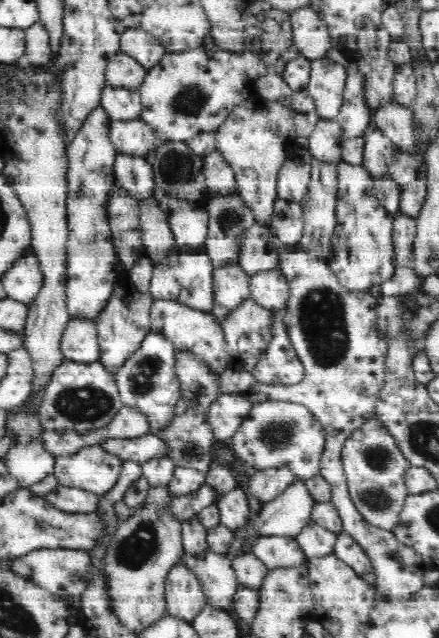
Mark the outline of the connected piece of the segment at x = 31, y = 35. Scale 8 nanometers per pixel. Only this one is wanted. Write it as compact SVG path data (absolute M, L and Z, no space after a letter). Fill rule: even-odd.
M41 23L34 24L25 29L25 53L16 64L22 69L29 66L44 66L51 59L50 35L46 26Z

